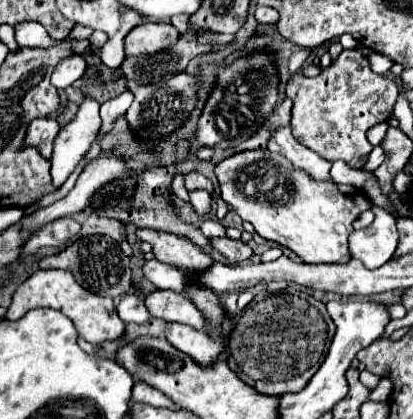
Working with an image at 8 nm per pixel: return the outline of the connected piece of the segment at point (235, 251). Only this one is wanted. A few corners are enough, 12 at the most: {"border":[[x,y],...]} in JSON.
{"border":[[229,237],[209,239],[211,247],[231,265],[253,255],[243,241]]}

